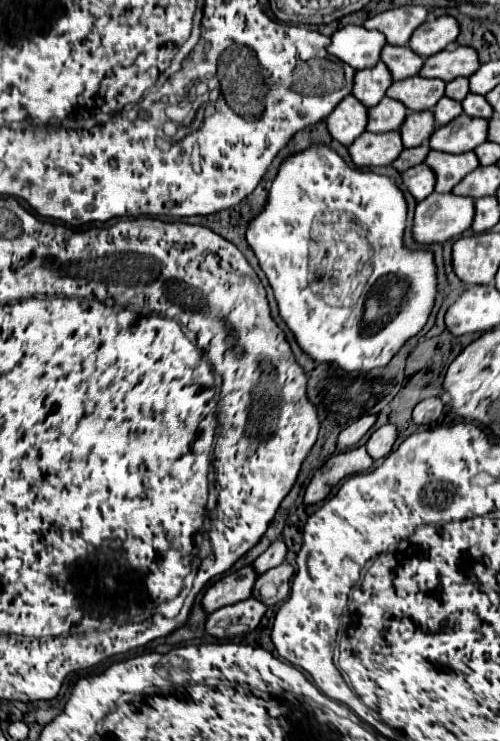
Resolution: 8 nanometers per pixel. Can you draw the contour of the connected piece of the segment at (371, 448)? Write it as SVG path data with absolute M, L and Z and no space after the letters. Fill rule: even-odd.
M382 425L378 431L372 433L372 437L366 443L366 449L374 459L384 459L392 451L396 437L398 429L394 425Z

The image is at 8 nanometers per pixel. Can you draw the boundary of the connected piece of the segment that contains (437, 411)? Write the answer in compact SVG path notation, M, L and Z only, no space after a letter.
M430 397L430 399L424 399L420 401L416 407L414 407L414 413L412 413L412 419L414 423L418 425L428 425L428 423L434 423L444 411L444 403L440 397Z

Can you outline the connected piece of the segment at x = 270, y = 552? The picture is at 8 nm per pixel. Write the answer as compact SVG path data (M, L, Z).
M278 539L278 541L274 541L256 561L254 561L254 569L256 569L256 573L266 573L268 569L272 569L272 567L276 567L276 565L280 565L282 561L284 561L284 557L286 557L286 553L288 553L288 547L286 547L286 543L282 541L282 539Z

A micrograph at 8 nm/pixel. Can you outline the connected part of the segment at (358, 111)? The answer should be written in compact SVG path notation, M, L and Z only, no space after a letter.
M348 95L328 115L326 123L328 123L328 131L334 139L338 139L344 145L352 145L354 139L366 131L368 107L360 105L360 101L356 101L356 97Z

